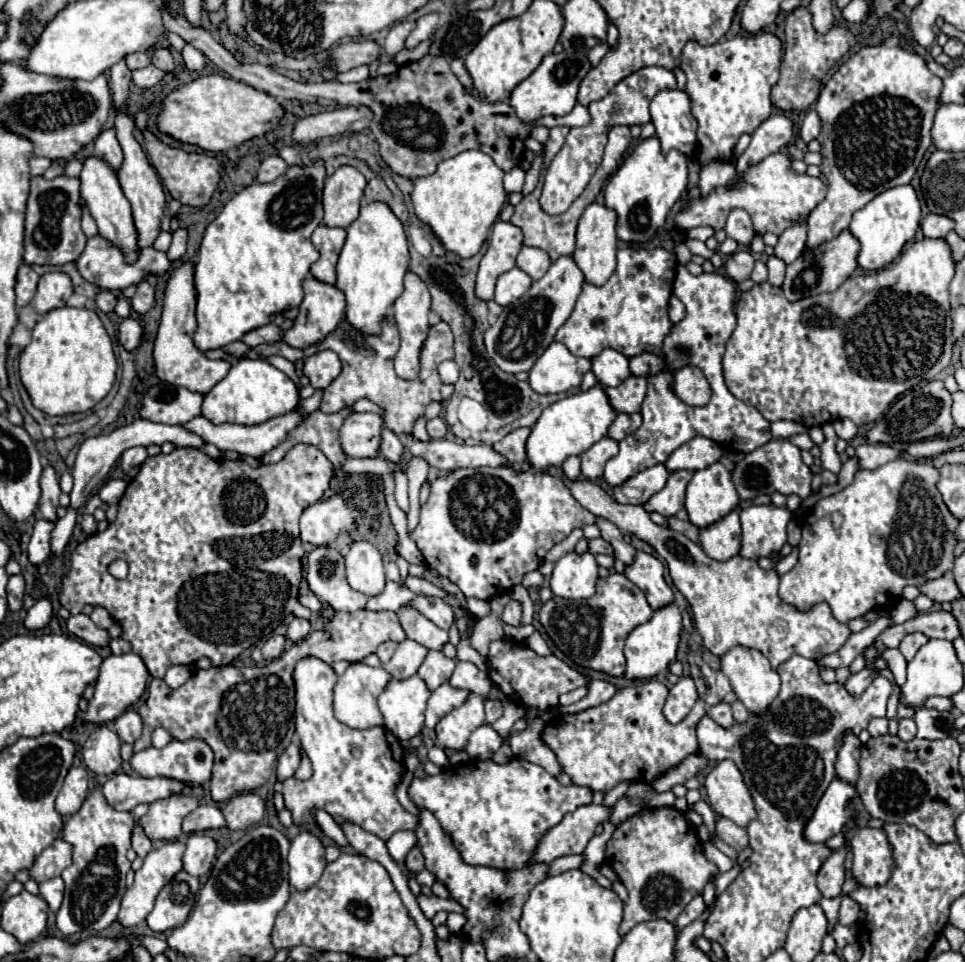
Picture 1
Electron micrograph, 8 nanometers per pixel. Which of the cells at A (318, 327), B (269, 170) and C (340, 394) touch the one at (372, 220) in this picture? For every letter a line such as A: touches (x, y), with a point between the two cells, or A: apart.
A: touches (344, 297)
B: apart
C: touches (361, 331)

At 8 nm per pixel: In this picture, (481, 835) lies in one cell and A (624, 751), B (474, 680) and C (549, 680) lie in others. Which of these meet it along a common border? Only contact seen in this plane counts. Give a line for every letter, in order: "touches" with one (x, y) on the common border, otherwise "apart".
A: touches (584, 787)
B: apart
C: apart

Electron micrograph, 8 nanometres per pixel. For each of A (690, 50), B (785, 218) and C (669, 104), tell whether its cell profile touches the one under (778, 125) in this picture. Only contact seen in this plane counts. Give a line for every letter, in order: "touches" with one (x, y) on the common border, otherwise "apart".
A: touches (762, 122)
B: touches (760, 161)
C: apart

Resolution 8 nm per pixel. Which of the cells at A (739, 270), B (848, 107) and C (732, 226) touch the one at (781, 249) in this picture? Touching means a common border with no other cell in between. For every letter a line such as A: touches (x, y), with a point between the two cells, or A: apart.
A: apart
B: touches (807, 233)
C: apart

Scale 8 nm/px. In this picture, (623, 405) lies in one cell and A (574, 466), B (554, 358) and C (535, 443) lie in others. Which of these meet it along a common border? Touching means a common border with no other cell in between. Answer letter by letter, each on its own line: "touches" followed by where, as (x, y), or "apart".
A: apart
B: apart
C: touches (609, 401)

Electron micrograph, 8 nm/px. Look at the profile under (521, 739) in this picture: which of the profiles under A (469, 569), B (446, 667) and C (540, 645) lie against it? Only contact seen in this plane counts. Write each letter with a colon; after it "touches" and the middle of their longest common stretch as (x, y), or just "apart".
A: apart
B: apart
C: apart

